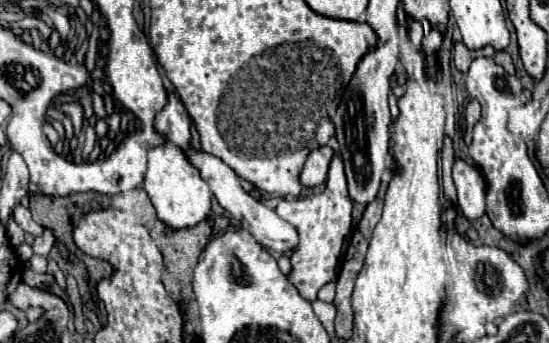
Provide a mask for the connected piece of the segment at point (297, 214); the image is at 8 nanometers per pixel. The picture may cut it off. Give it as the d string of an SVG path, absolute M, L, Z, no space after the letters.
M335 155L331 161L327 185L321 193L312 193L299 198L286 198L275 207L275 213L281 219L289 221L299 233L299 243L295 251L289 255L291 271L287 279L295 285L299 295L303 295L303 299L307 299L309 303L313 303L317 299L317 291L335 277L335 267L341 257L343 241L347 233L351 231L351 211L353 211L353 203L347 193L343 161L339 155Z

